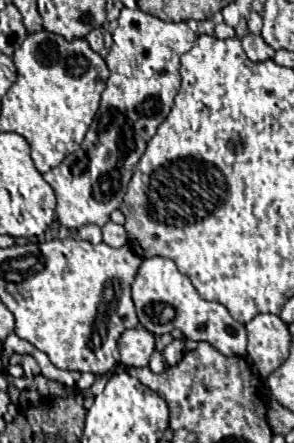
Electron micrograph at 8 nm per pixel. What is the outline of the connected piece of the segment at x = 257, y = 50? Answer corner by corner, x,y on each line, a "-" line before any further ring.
248,34
246,38
242,38
242,46
252,62
264,62
264,60
274,58
274,50
260,36

